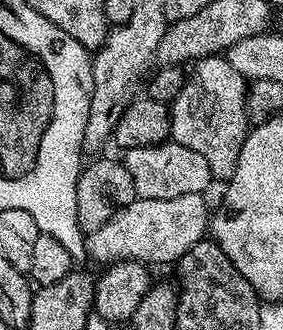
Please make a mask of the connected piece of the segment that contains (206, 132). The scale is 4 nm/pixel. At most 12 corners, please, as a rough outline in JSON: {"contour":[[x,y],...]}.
{"contour":[[225,55],[193,65],[170,140],[228,182],[246,141],[248,80]]}

